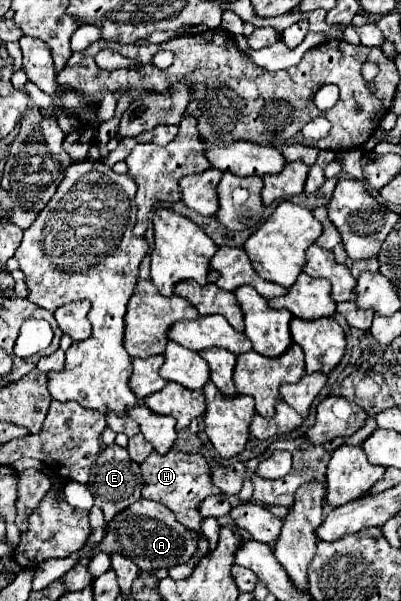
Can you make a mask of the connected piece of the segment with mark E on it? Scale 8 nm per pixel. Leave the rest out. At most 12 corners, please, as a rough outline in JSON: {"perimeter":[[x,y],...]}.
{"perimeter":[[111,444],[89,482],[95,506],[113,518],[141,498],[139,464]]}

